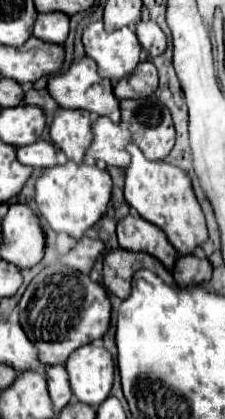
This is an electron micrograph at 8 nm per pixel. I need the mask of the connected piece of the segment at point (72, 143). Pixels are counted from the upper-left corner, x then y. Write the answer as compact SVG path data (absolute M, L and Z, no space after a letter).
M57 108L49 126L49 134L69 160L83 162L91 138L91 122L91 114L85 110Z

